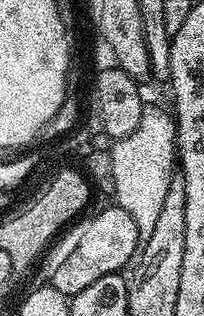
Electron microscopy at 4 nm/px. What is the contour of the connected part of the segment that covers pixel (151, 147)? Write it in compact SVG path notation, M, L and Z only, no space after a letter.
M145 105L138 126L125 138L115 139L110 151L112 155L112 175L114 176L115 205L120 206L134 219L138 227L141 243L150 240L154 224L170 190L175 166L178 162L176 152L176 120L160 106Z

